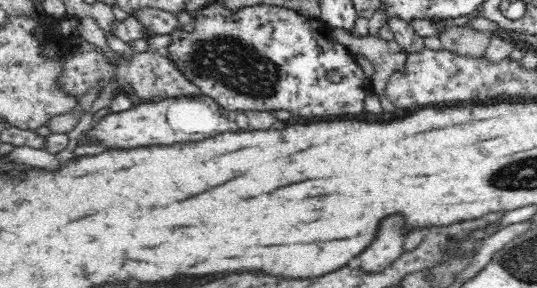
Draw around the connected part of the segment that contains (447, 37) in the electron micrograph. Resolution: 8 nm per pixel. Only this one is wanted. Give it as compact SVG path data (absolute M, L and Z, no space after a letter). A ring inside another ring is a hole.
M452 27L440 33L443 49L472 58L482 58L493 38L490 32L473 31L469 27Z

